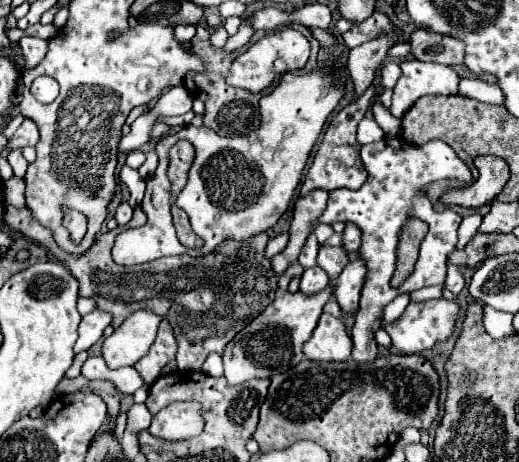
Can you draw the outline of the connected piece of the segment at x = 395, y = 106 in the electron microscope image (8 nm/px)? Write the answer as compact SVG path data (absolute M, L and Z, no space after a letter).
M405 60L401 62L401 70L403 76L393 88L393 104L389 108L395 118L403 118L403 114L415 104L415 100L423 96L457 94L459 72L455 66Z

